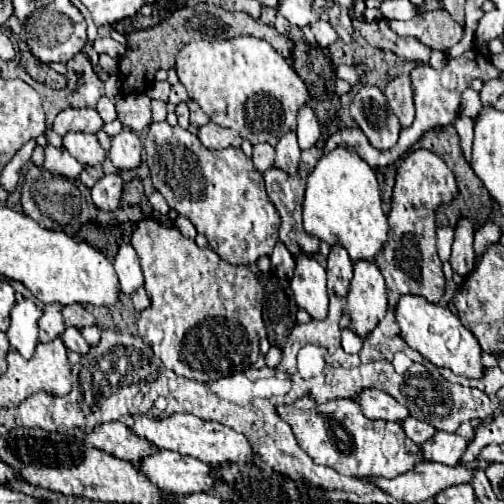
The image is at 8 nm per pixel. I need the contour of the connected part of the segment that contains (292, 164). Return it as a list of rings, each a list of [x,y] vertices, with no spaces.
[[[289,131],[281,137],[281,141],[277,143],[277,159],[275,159],[275,167],[295,175],[297,173],[297,165],[299,165],[299,155],[301,149],[297,145],[297,135],[295,131]]]

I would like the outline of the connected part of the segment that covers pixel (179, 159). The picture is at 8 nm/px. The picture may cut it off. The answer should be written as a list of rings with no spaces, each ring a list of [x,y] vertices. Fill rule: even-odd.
[[[167,121],[151,123],[143,145],[153,187],[167,199],[171,209],[207,235],[211,249],[221,259],[249,265],[261,255],[271,255],[281,217],[267,197],[263,175],[239,147],[207,149],[197,135],[179,125],[171,127]]]

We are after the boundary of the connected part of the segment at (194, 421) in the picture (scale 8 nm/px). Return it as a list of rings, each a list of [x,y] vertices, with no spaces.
[[[135,413],[131,431],[137,437],[151,441],[159,449],[183,453],[183,455],[195,457],[207,465],[219,465],[219,463],[227,463],[227,461],[251,461],[253,459],[253,451],[249,447],[249,441],[241,433],[237,433],[231,427],[225,427],[217,421],[203,421],[203,419],[199,419],[195,415],[187,415],[187,413],[173,413],[173,415],[163,417],[163,419]]]

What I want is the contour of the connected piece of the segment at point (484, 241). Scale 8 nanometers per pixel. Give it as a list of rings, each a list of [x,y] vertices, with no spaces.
[[[487,221],[485,225],[481,225],[477,231],[475,231],[475,257],[479,259],[481,253],[491,245],[491,243],[497,243],[501,239],[501,227],[493,221]]]

